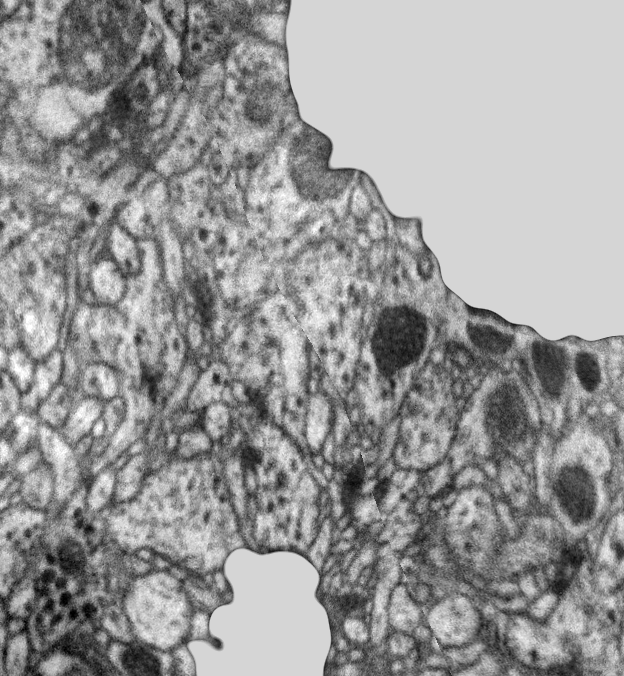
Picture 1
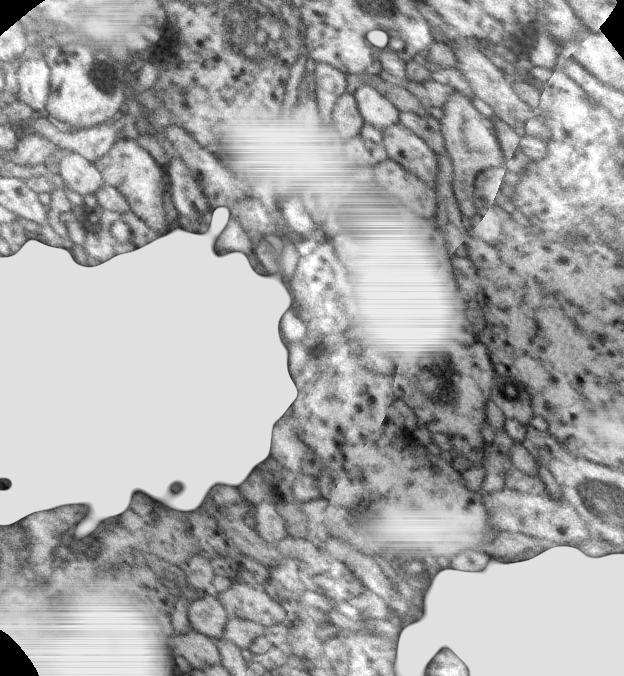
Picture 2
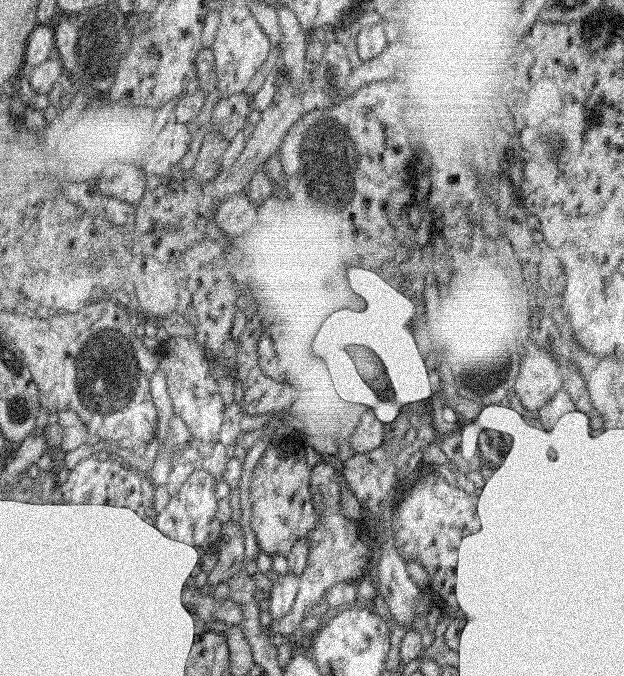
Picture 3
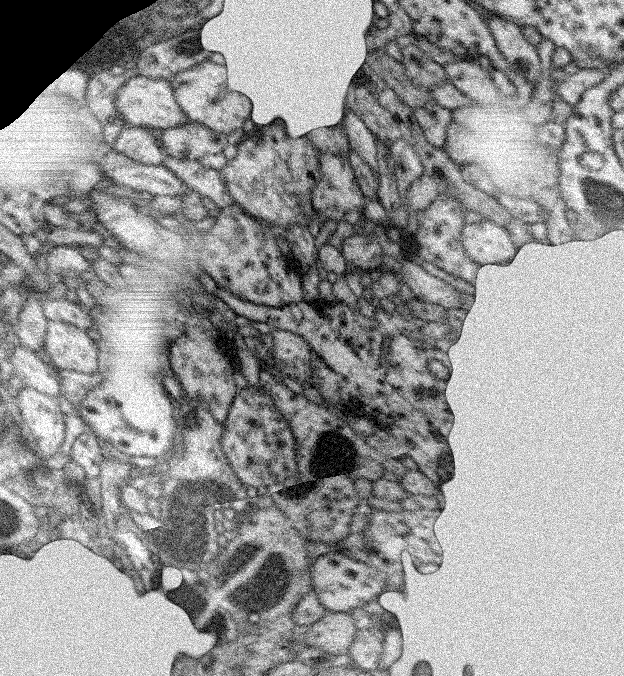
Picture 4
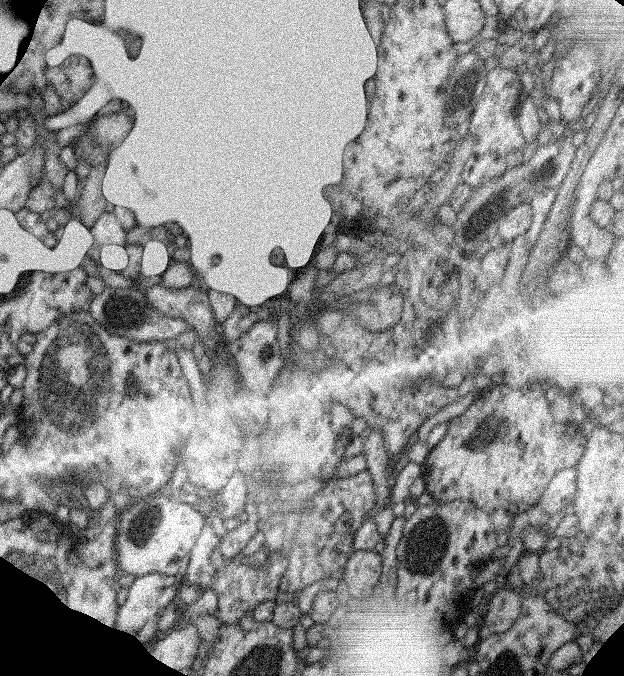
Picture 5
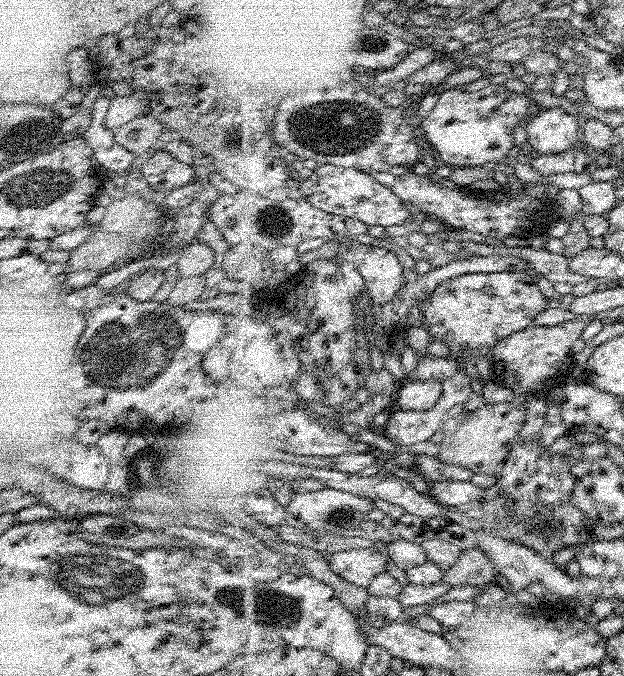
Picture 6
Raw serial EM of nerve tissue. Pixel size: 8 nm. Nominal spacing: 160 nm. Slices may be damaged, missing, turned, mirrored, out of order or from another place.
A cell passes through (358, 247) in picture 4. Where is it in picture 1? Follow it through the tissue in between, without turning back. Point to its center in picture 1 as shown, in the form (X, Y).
(140, 340)

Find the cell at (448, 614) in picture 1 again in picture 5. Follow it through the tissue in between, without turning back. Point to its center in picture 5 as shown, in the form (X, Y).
(361, 570)

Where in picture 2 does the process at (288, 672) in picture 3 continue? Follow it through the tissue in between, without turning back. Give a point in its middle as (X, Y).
(34, 76)

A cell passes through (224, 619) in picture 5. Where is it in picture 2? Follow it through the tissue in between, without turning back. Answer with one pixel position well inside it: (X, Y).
(32, 149)

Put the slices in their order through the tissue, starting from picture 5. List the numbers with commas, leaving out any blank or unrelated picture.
5, 2, 3, 6, 4, 1

